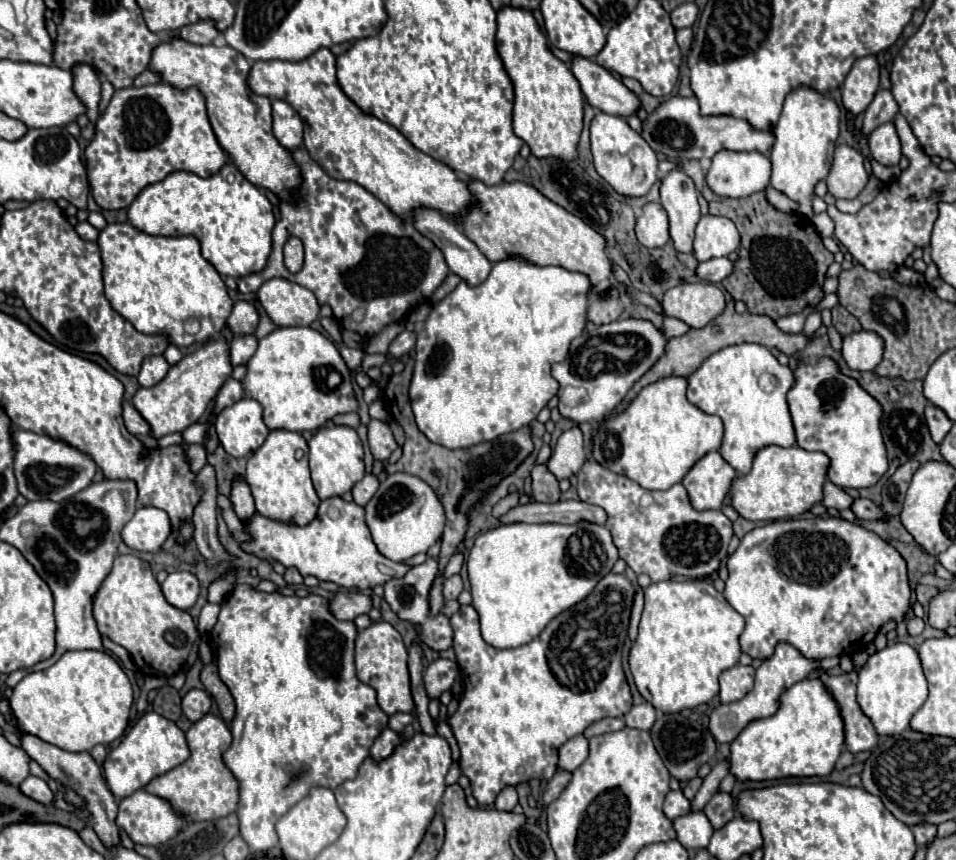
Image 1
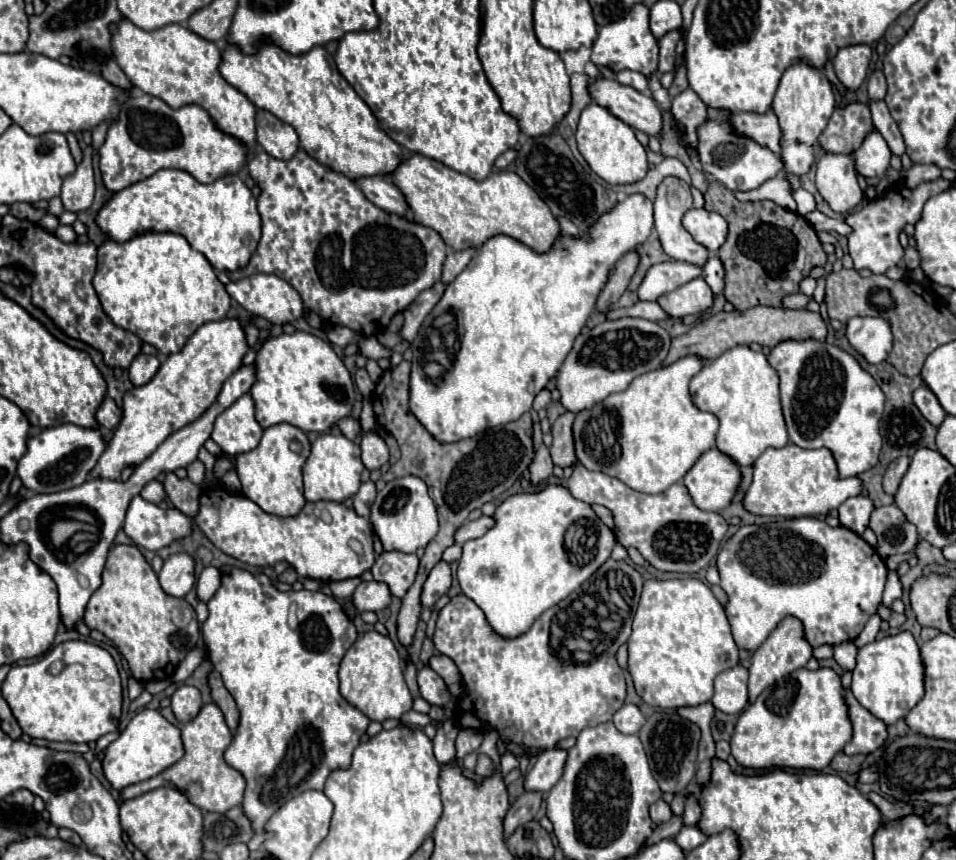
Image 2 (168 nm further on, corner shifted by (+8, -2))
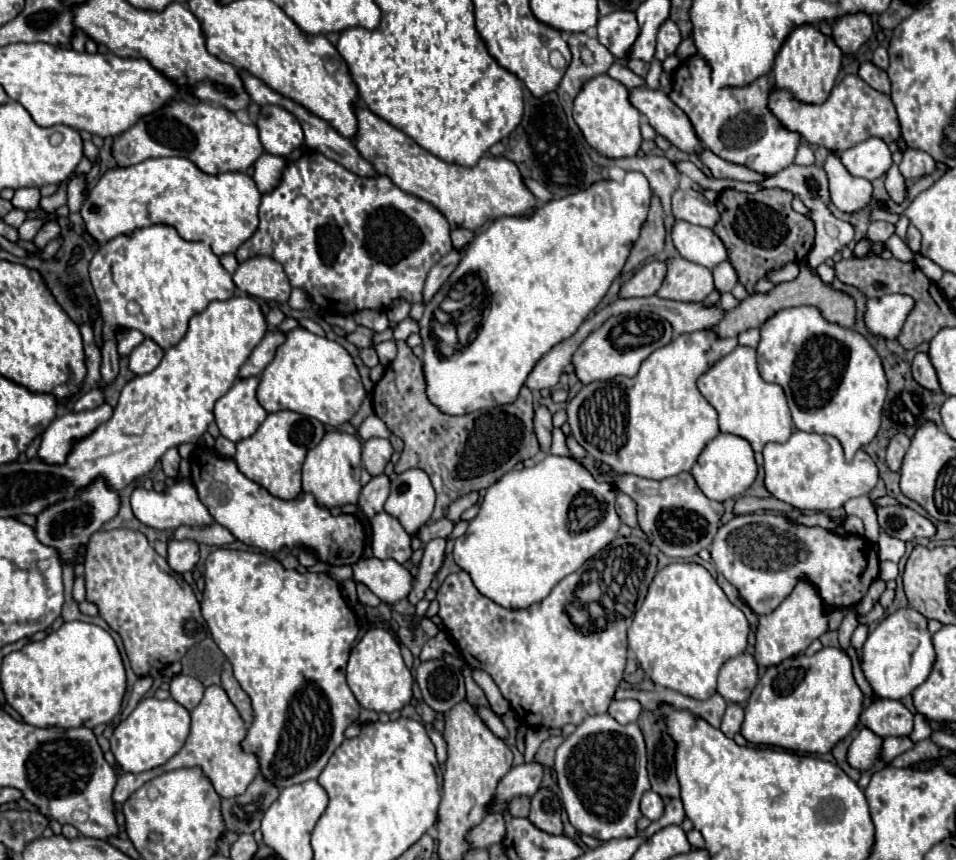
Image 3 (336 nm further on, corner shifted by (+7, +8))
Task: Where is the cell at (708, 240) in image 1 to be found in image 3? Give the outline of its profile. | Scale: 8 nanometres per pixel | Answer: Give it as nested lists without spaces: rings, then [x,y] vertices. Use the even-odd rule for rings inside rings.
[[[678,188],[672,194],[672,214],[676,220],[684,220],[704,228],[714,228],[716,220],[720,220],[716,206],[708,202],[702,192],[696,192],[692,188],[688,190]]]

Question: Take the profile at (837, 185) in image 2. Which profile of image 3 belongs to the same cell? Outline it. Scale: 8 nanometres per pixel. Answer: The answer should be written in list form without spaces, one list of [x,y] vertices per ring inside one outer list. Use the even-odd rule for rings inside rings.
[[[830,154],[824,162],[824,170],[830,180],[832,204],[842,212],[858,212],[872,200],[872,184],[864,178],[854,178],[842,164],[838,154]]]

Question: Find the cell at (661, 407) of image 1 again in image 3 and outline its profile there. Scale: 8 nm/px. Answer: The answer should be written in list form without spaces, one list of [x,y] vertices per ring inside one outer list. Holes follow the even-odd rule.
[[[698,330],[698,332],[690,332],[690,334],[680,334],[680,336],[674,338],[670,344],[666,344],[666,346],[658,348],[656,352],[652,352],[652,354],[644,360],[644,364],[640,366],[640,370],[638,370],[636,376],[632,376],[632,378],[628,378],[628,376],[616,376],[616,378],[612,378],[612,380],[608,380],[608,382],[600,382],[600,380],[598,380],[598,382],[584,384],[582,390],[580,390],[580,392],[568,402],[568,406],[566,406],[568,424],[570,424],[570,428],[572,428],[572,436],[578,440],[580,446],[584,446],[584,450],[586,450],[594,460],[600,460],[600,462],[616,468],[616,472],[620,472],[620,474],[636,474],[636,476],[642,476],[642,478],[664,480],[664,478],[676,476],[676,474],[680,474],[680,472],[688,472],[688,470],[694,466],[694,462],[698,460],[698,456],[700,456],[700,452],[704,450],[704,446],[706,446],[712,438],[716,438],[718,432],[720,432],[720,430],[718,430],[718,414],[716,414],[716,410],[704,400],[704,396],[698,392],[696,380],[698,380],[716,360],[720,360],[722,356],[730,354],[736,346],[738,346],[736,338],[720,338],[714,330]]]

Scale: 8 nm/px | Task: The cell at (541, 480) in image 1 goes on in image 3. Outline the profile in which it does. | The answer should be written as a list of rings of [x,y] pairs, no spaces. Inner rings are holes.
[[[542,404],[536,406],[536,410],[534,410],[534,430],[536,430],[542,452],[548,452],[550,442],[552,442],[552,414]]]

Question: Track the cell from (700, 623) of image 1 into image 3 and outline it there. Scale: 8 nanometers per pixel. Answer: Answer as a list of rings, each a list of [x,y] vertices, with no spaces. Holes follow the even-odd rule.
[[[676,562],[654,576],[646,600],[628,628],[628,648],[634,650],[638,664],[654,684],[706,700],[716,692],[720,666],[746,650],[748,632],[744,612],[726,598],[704,566]]]

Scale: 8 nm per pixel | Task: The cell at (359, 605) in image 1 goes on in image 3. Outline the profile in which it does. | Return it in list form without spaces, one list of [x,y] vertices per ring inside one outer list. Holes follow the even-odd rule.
[[[360,558],[354,566],[354,580],[366,584],[382,602],[394,604],[406,598],[412,590],[414,576],[396,560]]]

